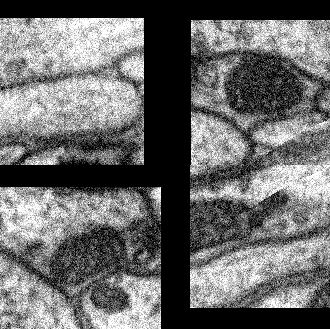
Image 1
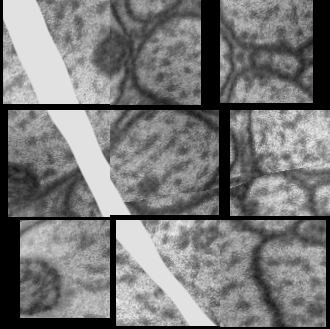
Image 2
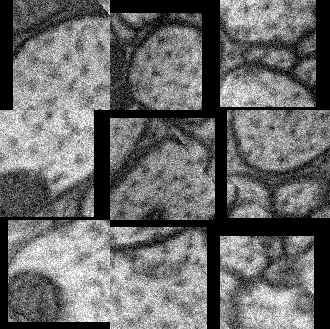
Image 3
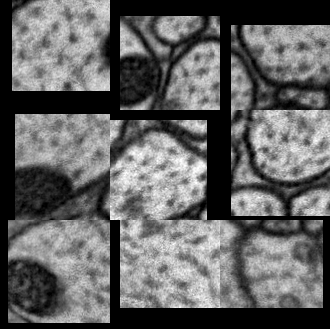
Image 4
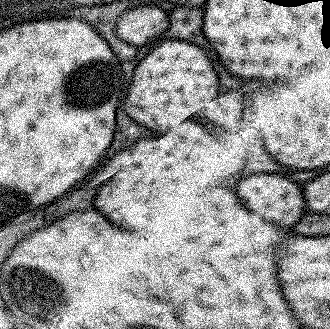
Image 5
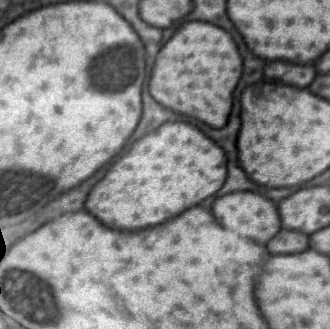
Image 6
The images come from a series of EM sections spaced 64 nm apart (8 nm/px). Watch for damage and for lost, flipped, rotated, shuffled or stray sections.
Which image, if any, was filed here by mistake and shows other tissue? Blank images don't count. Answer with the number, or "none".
1

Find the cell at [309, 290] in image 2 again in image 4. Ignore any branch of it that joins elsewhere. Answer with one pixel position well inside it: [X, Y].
[283, 275]

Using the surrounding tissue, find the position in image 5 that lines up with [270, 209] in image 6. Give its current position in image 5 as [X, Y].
[295, 191]

